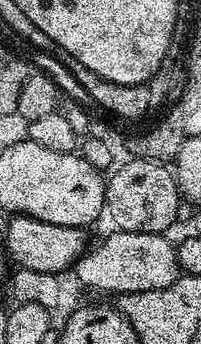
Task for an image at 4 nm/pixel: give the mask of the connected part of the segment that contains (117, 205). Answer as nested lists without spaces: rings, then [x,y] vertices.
[[[132,158],[122,168],[113,168],[105,181],[105,212],[113,219],[112,227],[122,232],[160,232],[168,233],[169,227],[177,220],[177,211],[183,205],[181,189],[177,186],[177,178],[172,167],[153,160]]]

